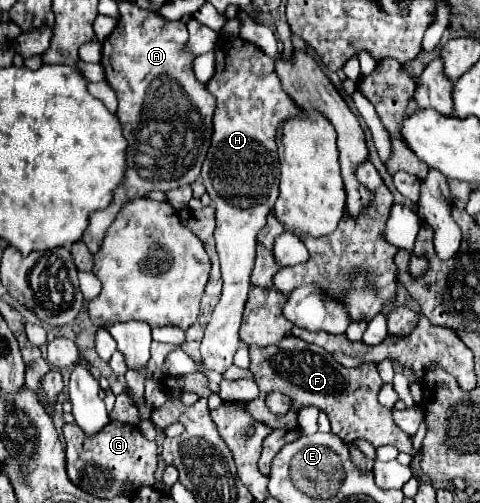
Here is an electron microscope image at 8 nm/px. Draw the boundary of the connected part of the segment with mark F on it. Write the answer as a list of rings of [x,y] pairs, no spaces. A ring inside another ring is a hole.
[[[287,336],[285,342],[279,342],[277,346],[267,346],[267,348],[249,348],[251,354],[251,372],[255,374],[255,382],[259,384],[261,398],[251,400],[247,404],[247,410],[257,422],[267,424],[269,428],[283,428],[291,430],[293,428],[293,412],[303,408],[303,406],[317,406],[319,410],[327,410],[325,414],[331,420],[331,432],[341,436],[343,442],[353,442],[355,438],[363,438],[371,442],[373,446],[395,446],[399,452],[409,455],[413,453],[411,438],[395,426],[391,410],[381,406],[377,402],[377,392],[383,384],[377,366],[371,362],[365,362],[357,368],[345,368],[337,364],[329,352],[315,344],[307,344],[299,338]],[[269,392],[281,392],[293,400],[293,408],[285,416],[275,416],[267,404],[265,396]]]

